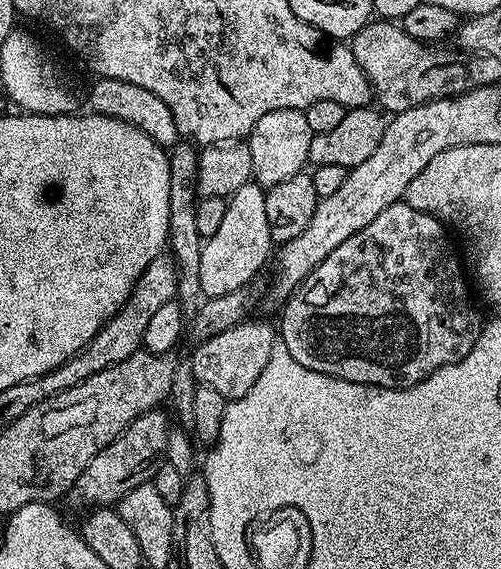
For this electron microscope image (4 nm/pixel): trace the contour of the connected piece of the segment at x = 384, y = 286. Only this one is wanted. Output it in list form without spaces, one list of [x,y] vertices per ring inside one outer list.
[[[403,200],[378,212],[378,217],[370,220],[362,232],[354,232],[350,240],[342,240],[283,303],[280,326],[278,322],[283,349],[302,368],[387,390],[413,386],[438,368],[462,360],[478,340],[482,317],[468,295],[466,270],[460,267],[460,258],[448,233],[449,227],[435,214],[422,212]]]

